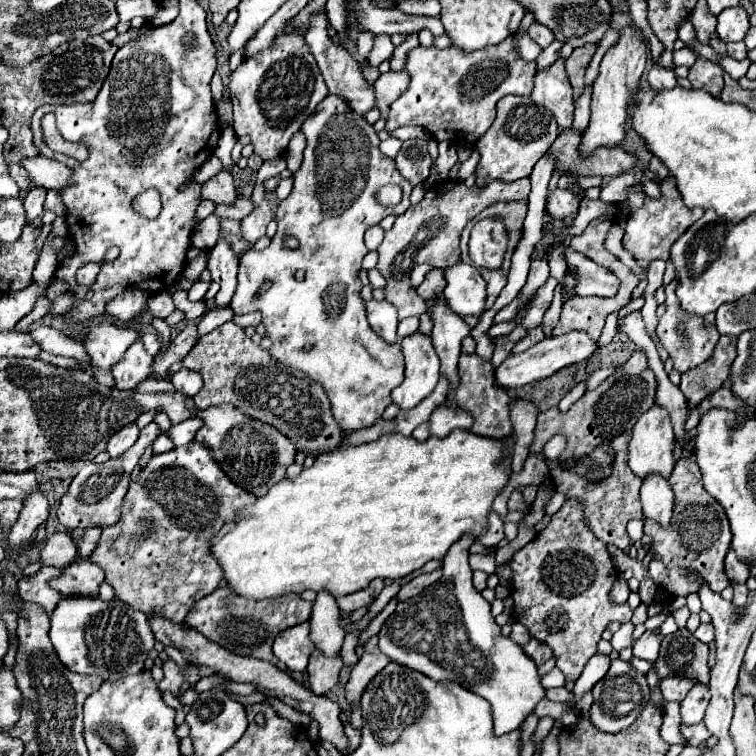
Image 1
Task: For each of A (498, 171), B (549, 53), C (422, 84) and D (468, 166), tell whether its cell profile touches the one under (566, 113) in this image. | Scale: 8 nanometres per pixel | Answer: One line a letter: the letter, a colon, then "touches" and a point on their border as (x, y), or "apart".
A: touches (547, 110)
B: touches (549, 66)
C: touches (532, 82)
D: apart

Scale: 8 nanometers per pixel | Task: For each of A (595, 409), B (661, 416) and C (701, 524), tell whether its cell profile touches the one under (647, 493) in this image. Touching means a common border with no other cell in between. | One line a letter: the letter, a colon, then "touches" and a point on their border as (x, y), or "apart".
A: touches (640, 500)
B: touches (656, 474)
C: touches (672, 512)

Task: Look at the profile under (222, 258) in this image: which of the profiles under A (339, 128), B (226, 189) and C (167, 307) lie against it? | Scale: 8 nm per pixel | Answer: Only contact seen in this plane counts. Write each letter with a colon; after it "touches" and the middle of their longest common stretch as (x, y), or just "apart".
A: touches (236, 282)
B: apart
C: apart

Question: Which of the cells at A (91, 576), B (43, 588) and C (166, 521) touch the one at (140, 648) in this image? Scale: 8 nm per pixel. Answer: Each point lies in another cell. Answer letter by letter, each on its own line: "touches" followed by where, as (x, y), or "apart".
A: touches (81, 595)
B: touches (55, 607)
C: touches (133, 607)

